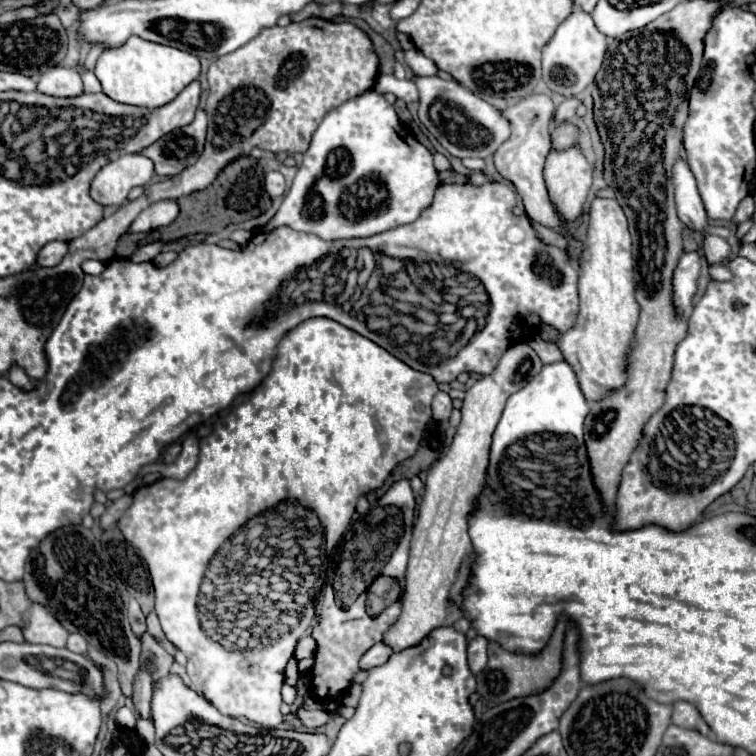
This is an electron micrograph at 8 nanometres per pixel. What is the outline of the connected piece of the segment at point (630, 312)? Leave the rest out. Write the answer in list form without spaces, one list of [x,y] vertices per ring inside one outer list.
[[[597,197],[589,207],[589,231],[579,265],[579,319],[577,325],[557,341],[565,361],[575,369],[587,401],[601,401],[625,385],[625,359],[629,359],[629,347],[633,347],[633,335],[641,311],[635,299],[635,265],[635,258],[631,255],[631,233],[621,205],[615,199]]]

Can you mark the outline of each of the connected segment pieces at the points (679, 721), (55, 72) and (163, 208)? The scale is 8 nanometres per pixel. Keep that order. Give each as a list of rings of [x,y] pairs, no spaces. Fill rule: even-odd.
[[[677,701],[673,703],[673,723],[677,727],[685,727],[685,729],[697,729],[699,733],[707,735],[711,729],[709,725],[701,719],[701,713],[697,711],[697,707],[693,707],[691,703],[685,701]]]
[[[51,67],[47,73],[41,75],[37,91],[53,97],[77,97],[83,93],[81,75],[77,69],[71,67]]]
[[[175,201],[153,203],[145,211],[139,213],[139,217],[127,229],[127,233],[143,233],[143,231],[153,231],[159,227],[165,227],[177,217],[177,213],[179,213],[179,207]]]

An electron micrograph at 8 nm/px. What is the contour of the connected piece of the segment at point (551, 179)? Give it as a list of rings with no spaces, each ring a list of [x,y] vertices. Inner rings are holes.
[[[577,145],[569,147],[569,149],[551,149],[547,155],[547,161],[545,161],[547,191],[549,191],[549,197],[551,197],[553,205],[557,207],[557,211],[569,223],[573,223],[579,217],[583,203],[587,201],[587,193],[591,189],[591,173],[593,173],[593,169]]]

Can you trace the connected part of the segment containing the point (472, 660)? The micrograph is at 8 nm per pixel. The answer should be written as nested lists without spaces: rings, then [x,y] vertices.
[[[477,635],[471,643],[469,643],[469,649],[467,649],[467,659],[469,659],[469,667],[471,671],[477,675],[485,663],[487,663],[487,647],[489,647],[489,641],[487,639],[481,639],[481,635]]]

